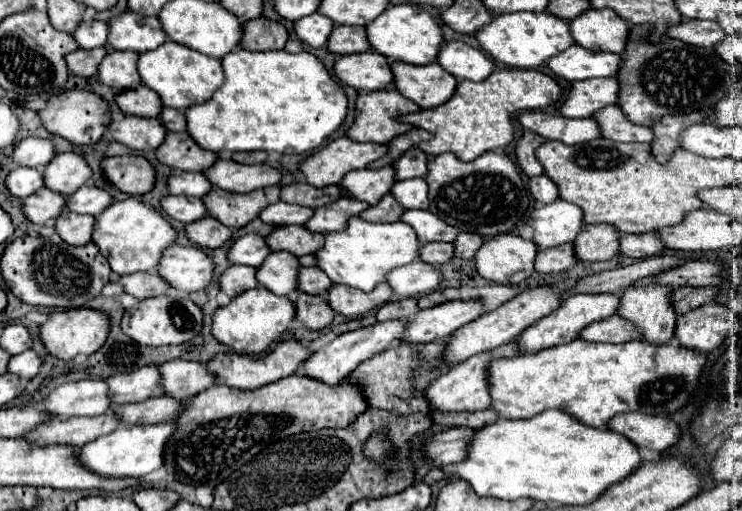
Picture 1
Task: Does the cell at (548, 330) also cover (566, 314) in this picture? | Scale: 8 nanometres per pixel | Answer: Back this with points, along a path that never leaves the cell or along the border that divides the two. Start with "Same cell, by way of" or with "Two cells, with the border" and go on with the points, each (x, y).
Same cell, by way of (554, 321)

